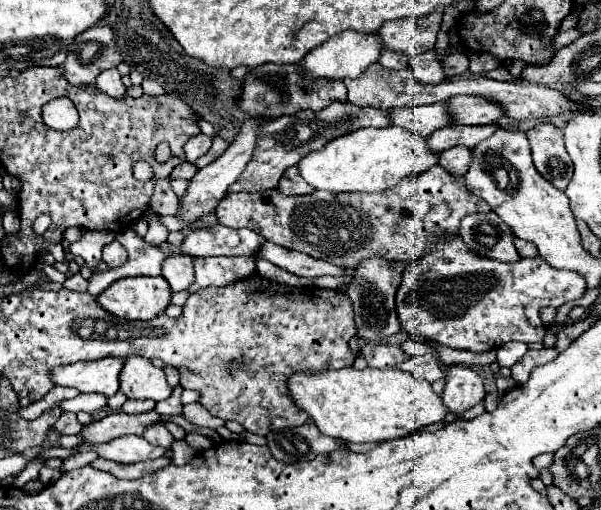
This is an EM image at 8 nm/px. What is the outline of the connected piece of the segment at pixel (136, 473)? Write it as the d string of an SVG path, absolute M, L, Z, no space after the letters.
M97 457L91 467L93 469L99 469L99 471L107 471L119 479L139 479L147 473L153 473L165 465L169 465L171 459L169 457L159 457L155 461L145 461L145 463L133 463L133 465L121 465L121 463L115 463L115 461L109 461L109 459L101 459Z

